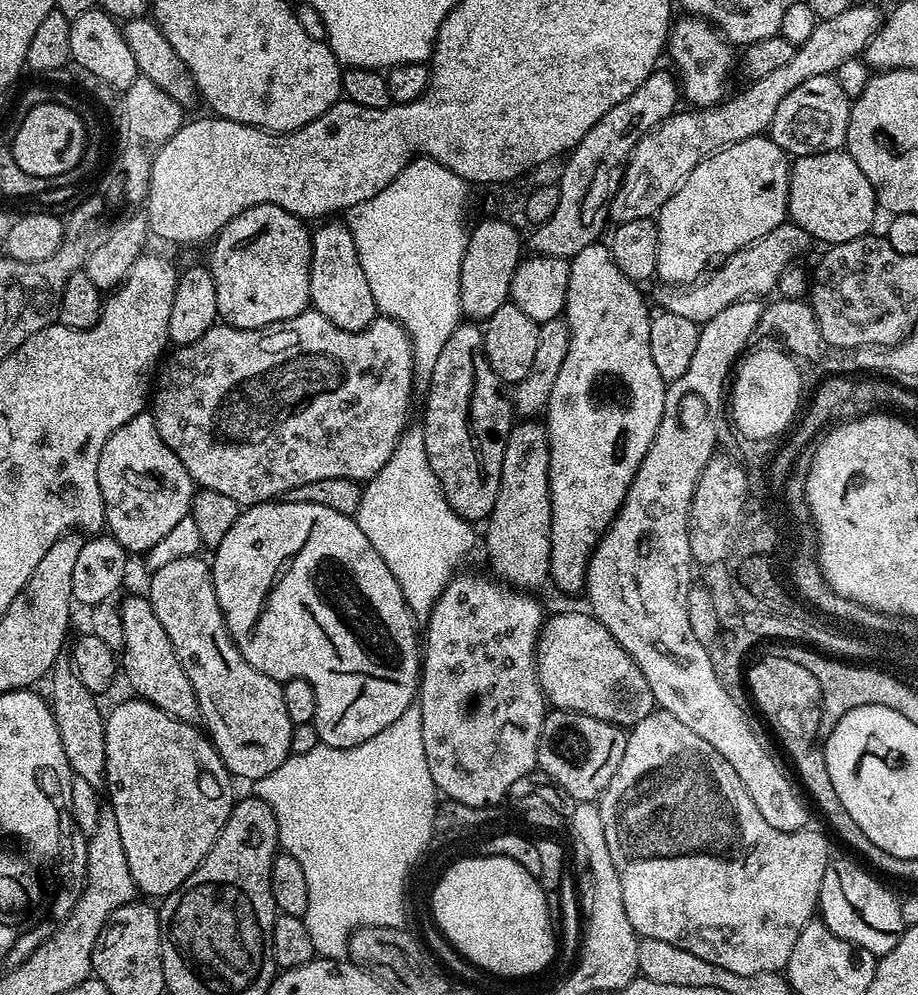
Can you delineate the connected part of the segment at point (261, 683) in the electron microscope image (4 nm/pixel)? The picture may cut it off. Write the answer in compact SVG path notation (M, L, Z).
M199 555L178 558L178 562L170 562L162 566L162 570L151 573L152 580L146 595L154 606L154 614L158 614L158 622L162 622L162 630L166 630L166 638L170 638L174 646L174 654L178 654L178 662L182 662L186 670L186 678L190 678L190 686L194 686L200 707L200 720L208 739L216 745L216 753L233 777L240 779L241 776L244 780L255 782L278 770L278 766L282 766L282 762L288 759L294 726L282 702L281 681L272 680L263 670L250 666L250 662L246 662L246 658L242 658L237 650L214 594L209 561L200 559Z

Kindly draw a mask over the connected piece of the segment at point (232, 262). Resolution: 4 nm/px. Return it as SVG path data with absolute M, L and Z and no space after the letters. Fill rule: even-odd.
M259 204L253 208L247 208L237 214L224 229L214 238L212 248L212 264L210 271L214 278L216 287L216 314L223 323L228 324L231 328L241 328L242 330L254 330L255 328L265 328L271 324L277 324L283 320L294 318L298 314L309 311L310 308L310 266L312 265L312 237L310 228L305 221L299 216L290 214L273 204Z

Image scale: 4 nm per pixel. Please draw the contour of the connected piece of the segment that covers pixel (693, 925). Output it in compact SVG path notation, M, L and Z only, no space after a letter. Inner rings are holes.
M654 710L642 718L642 722L631 725L627 733L626 750L622 754L622 763L610 778L610 786L606 786L598 801L602 814L602 826L606 826L606 846L610 846L610 858L614 858L614 870L618 870L618 882L622 882L622 906L626 906L626 918L630 918L630 926L643 938L658 938L658 942L670 942L670 946L678 946L682 950L690 950L690 954L698 954L698 958L706 958L706 962L714 962L714 966L723 966L734 974L766 974L767 972L783 973L788 967L790 950L794 950L794 942L798 942L798 934L817 915L820 902L822 874L826 874L826 866L830 859L828 840L811 827L801 828L798 832L774 830L762 814L758 814L758 806L754 806L754 798L746 794L746 786L742 786L742 778L734 774L734 766L706 742L706 738L698 738L690 726L678 722L674 714L663 710Z

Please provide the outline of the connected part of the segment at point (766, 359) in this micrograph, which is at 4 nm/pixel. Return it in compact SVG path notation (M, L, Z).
M760 346L760 349L751 352L739 361L730 384L728 403L730 402L734 426L739 432L739 437L744 440L749 437L755 440L770 436L776 430L784 434L795 421L797 413L782 408L792 406L794 400L801 400L794 398L796 386L792 386L792 381L796 376L792 370L793 361L783 349L776 346Z

